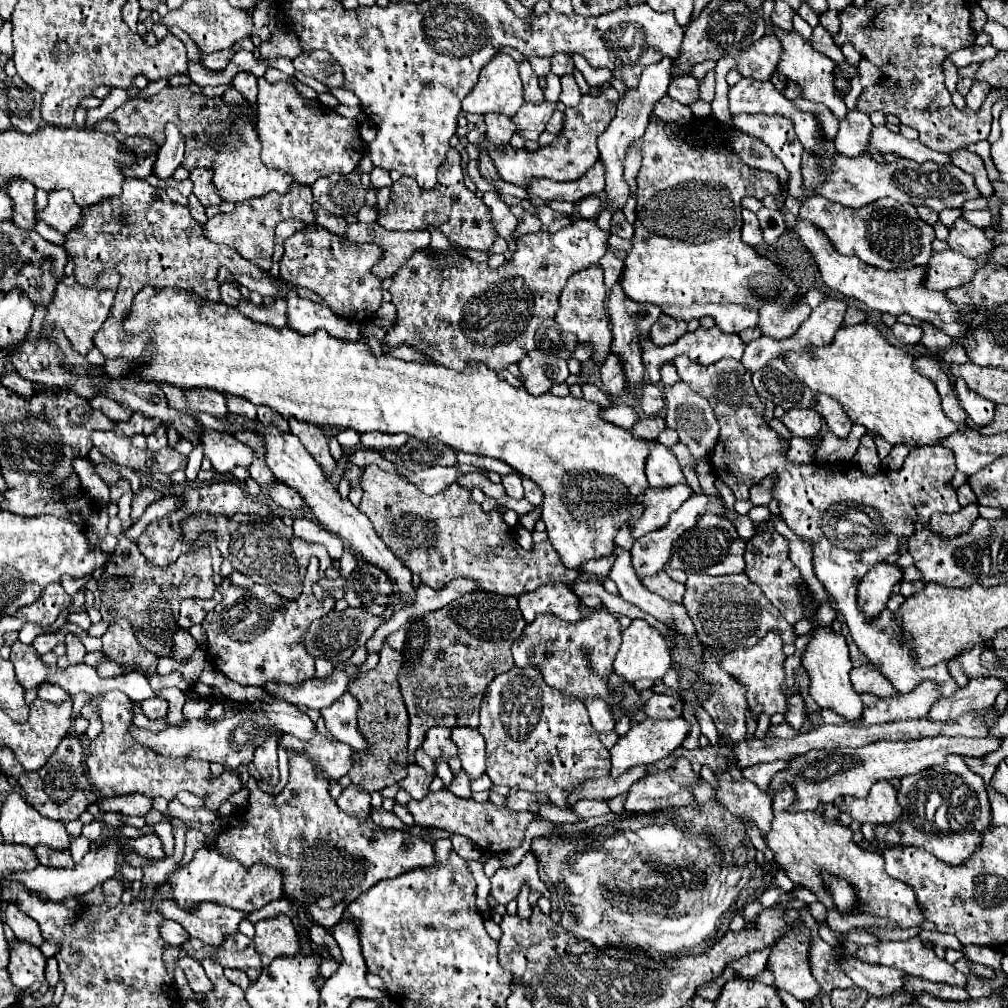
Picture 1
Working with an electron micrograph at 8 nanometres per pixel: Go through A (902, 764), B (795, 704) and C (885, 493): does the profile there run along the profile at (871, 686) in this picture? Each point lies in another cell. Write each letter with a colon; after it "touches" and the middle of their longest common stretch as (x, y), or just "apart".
A: apart
B: apart
C: touches (885, 676)

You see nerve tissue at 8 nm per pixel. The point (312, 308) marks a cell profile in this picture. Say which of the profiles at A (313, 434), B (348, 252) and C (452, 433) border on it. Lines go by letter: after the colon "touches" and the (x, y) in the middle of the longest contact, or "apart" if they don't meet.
A: apart
B: touches (340, 316)
C: touches (325, 331)

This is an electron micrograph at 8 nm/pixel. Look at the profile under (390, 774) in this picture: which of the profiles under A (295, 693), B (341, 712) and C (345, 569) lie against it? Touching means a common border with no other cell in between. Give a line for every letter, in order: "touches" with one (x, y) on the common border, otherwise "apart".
A: touches (349, 683)
B: touches (358, 723)
C: apart

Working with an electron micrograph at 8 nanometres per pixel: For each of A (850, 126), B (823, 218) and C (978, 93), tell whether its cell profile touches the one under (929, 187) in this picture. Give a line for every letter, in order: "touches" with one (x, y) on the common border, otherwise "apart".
A: touches (852, 155)
B: touches (867, 204)
C: apart

